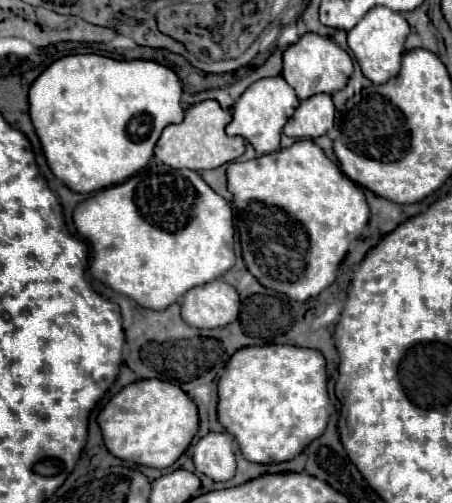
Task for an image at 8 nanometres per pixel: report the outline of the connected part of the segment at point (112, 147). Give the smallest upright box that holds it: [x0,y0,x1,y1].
[28,54,184,194]

